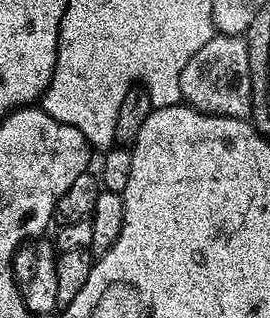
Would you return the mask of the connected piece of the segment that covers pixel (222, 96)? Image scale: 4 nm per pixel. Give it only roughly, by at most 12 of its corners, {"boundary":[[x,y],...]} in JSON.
{"boundary":[[216,33],[181,68],[203,114],[251,116],[246,37]]}

